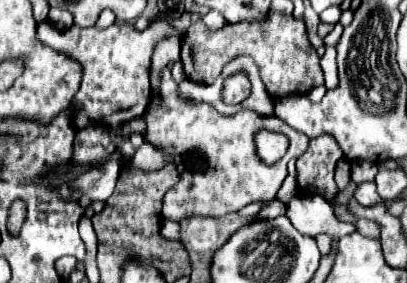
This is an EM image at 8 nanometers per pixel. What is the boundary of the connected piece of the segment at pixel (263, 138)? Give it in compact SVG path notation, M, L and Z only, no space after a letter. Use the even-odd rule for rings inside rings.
M271 131L257 133L255 143L257 143L257 153L267 165L279 161L287 153L287 147L289 147L287 137L283 137L281 133L271 133Z

